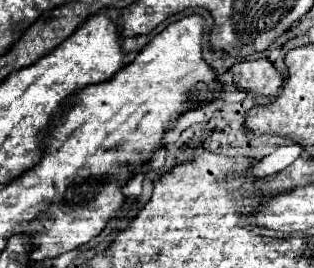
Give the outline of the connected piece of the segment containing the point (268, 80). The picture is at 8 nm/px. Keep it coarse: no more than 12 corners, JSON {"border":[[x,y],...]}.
{"border":[[269,59],[231,67],[235,87],[271,97],[283,77]]}

